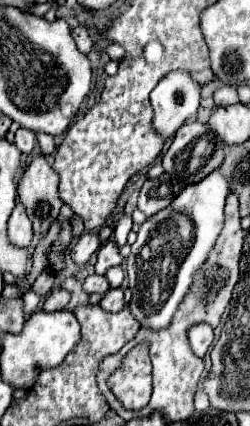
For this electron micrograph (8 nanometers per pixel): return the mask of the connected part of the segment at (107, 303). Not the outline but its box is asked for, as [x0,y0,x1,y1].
[100,288,126,312]

